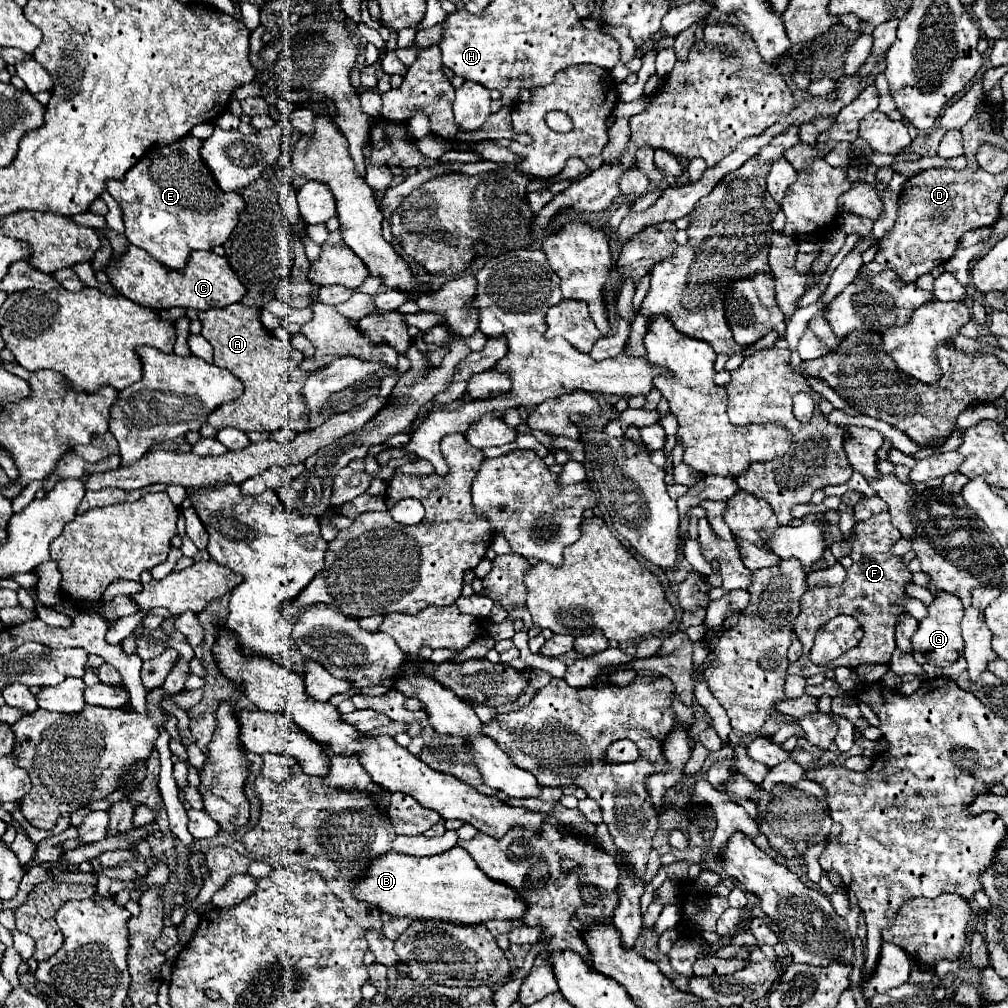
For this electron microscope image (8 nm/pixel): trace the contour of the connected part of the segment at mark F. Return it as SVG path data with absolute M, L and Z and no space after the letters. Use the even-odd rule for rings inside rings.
M876 513L866 521L858 521L854 525L854 547L852 547L852 567L846 569L846 579L840 585L826 585L808 589L802 597L802 611L794 621L794 631L804 647L802 657L796 663L790 663L788 673L810 677L814 673L822 673L828 667L814 665L810 661L810 649L816 637L816 631L826 625L830 619L838 615L850 615L858 619L864 629L864 637L860 645L850 653L850 669L856 669L862 663L888 663L892 657L894 645L894 627L896 617L904 613L894 601L904 597L904 585L912 579L908 567L902 563L900 557L890 555L890 547L902 537L890 523L890 513Z

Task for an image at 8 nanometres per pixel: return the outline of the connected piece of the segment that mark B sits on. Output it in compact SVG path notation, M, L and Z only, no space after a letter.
M454 847L432 857L388 851L386 855L370 861L366 873L358 883L354 883L352 893L358 901L376 905L382 913L392 917L452 919L474 925L488 919L520 919L526 911L526 903L520 895L512 887L484 875L462 847Z

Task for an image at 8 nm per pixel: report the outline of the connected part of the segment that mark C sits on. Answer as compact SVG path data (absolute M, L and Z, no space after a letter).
M130 245L126 255L122 255L118 261L110 261L106 273L110 275L112 285L124 297L128 297L138 305L156 307L156 309L170 309L170 307L184 307L184 309L192 307L196 311L222 309L242 301L242 297L246 295L246 287L230 267L228 259L212 251L194 251L190 263L184 269L176 271L164 267L162 263L152 259L146 251Z

